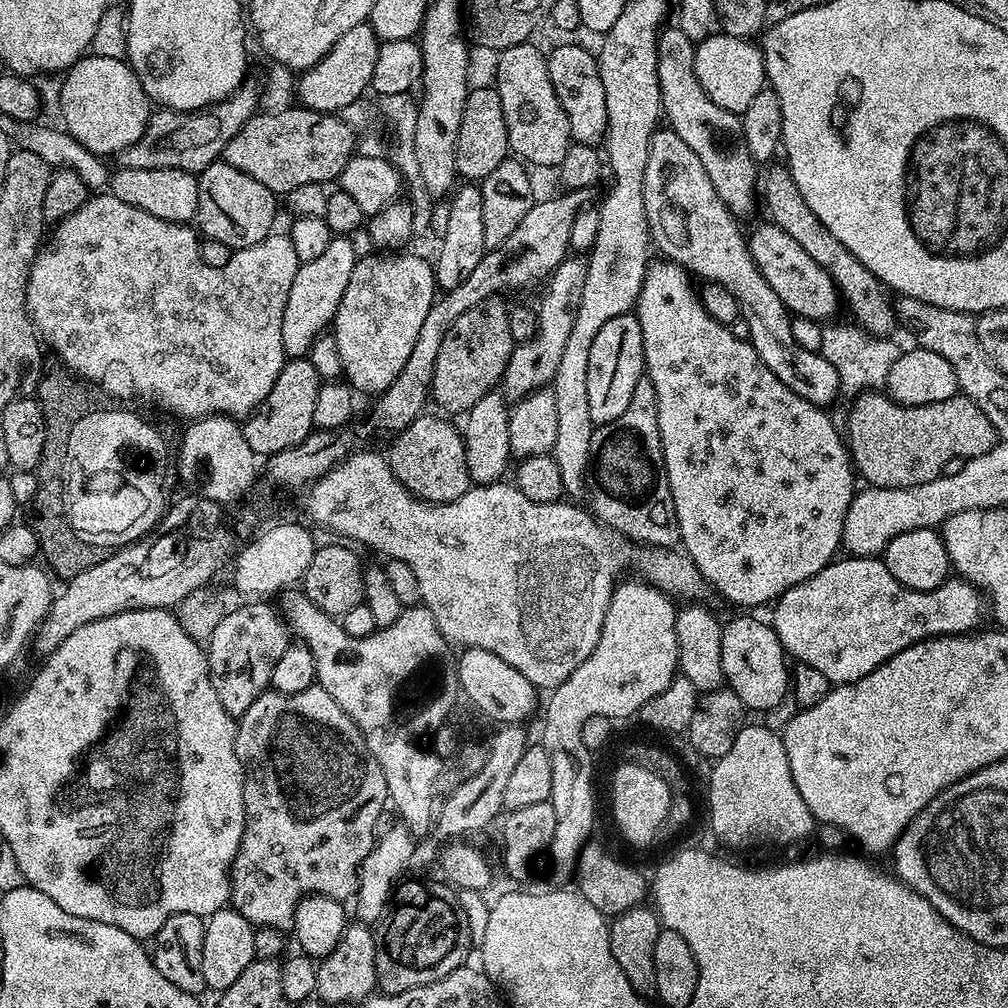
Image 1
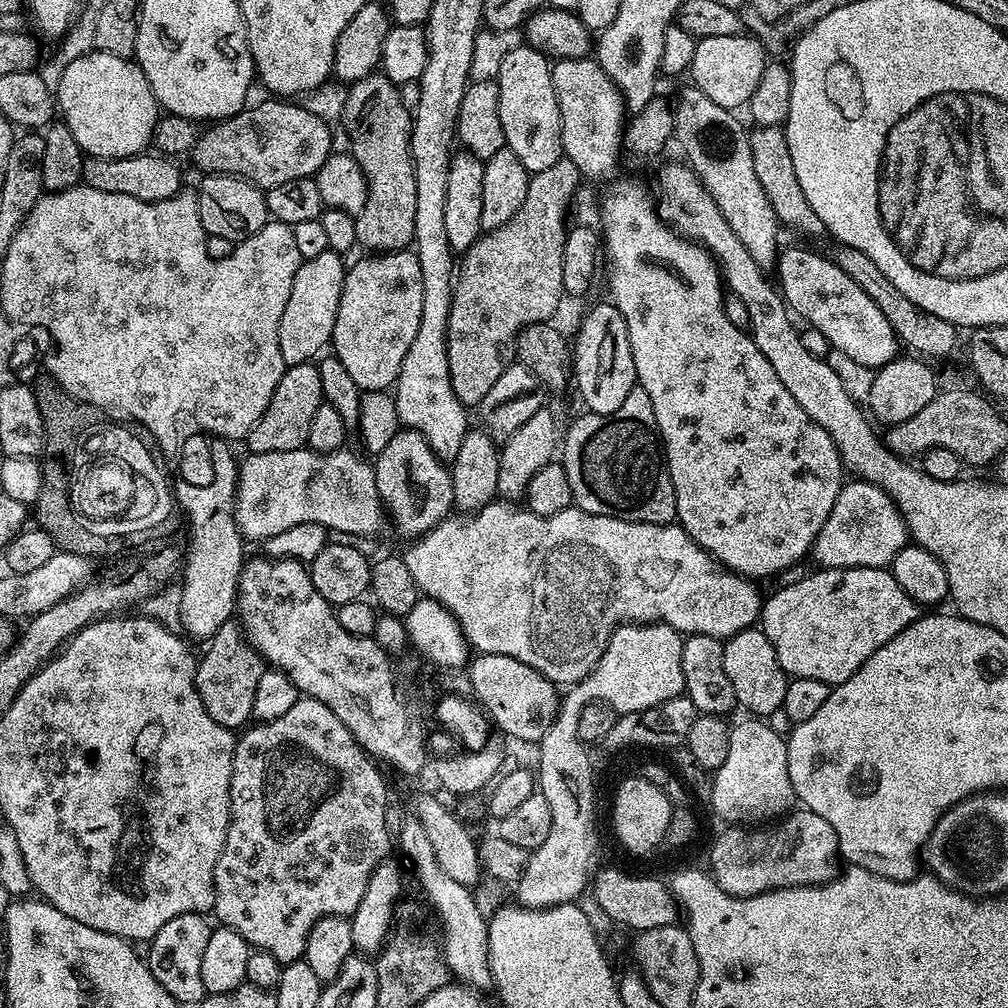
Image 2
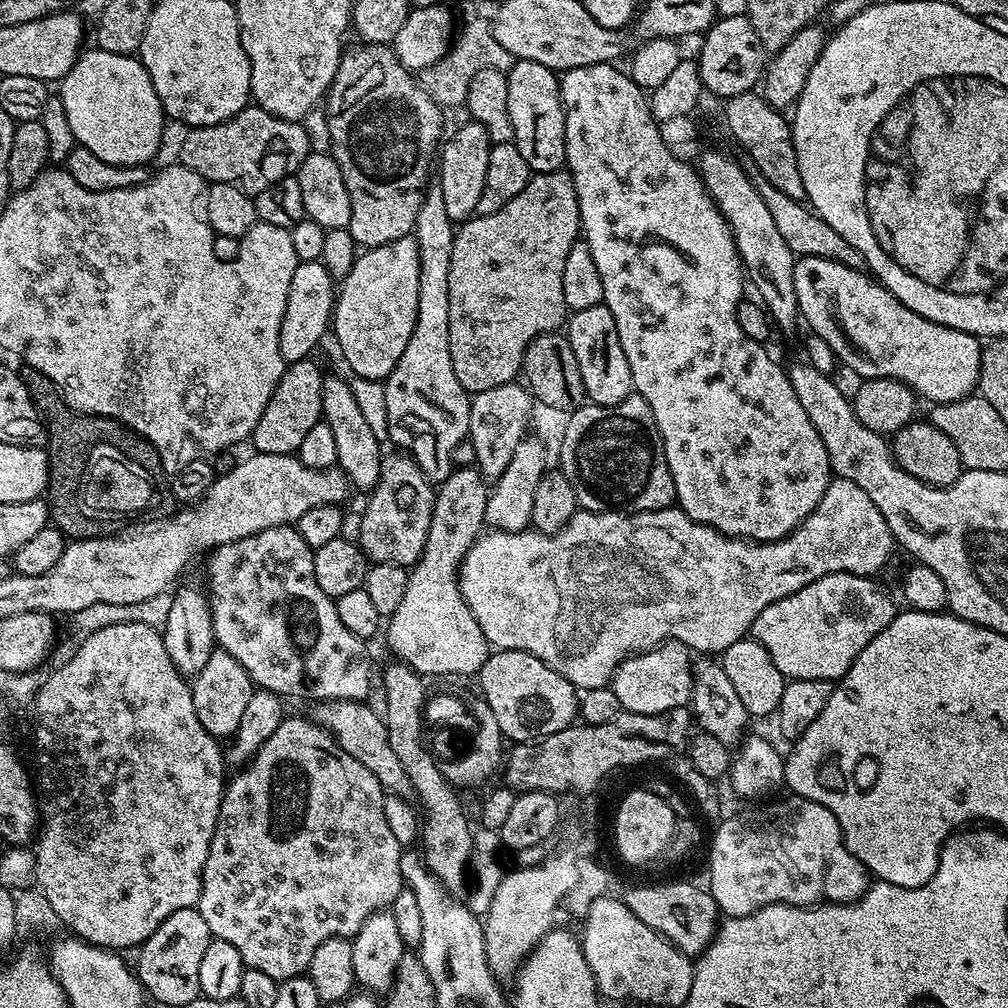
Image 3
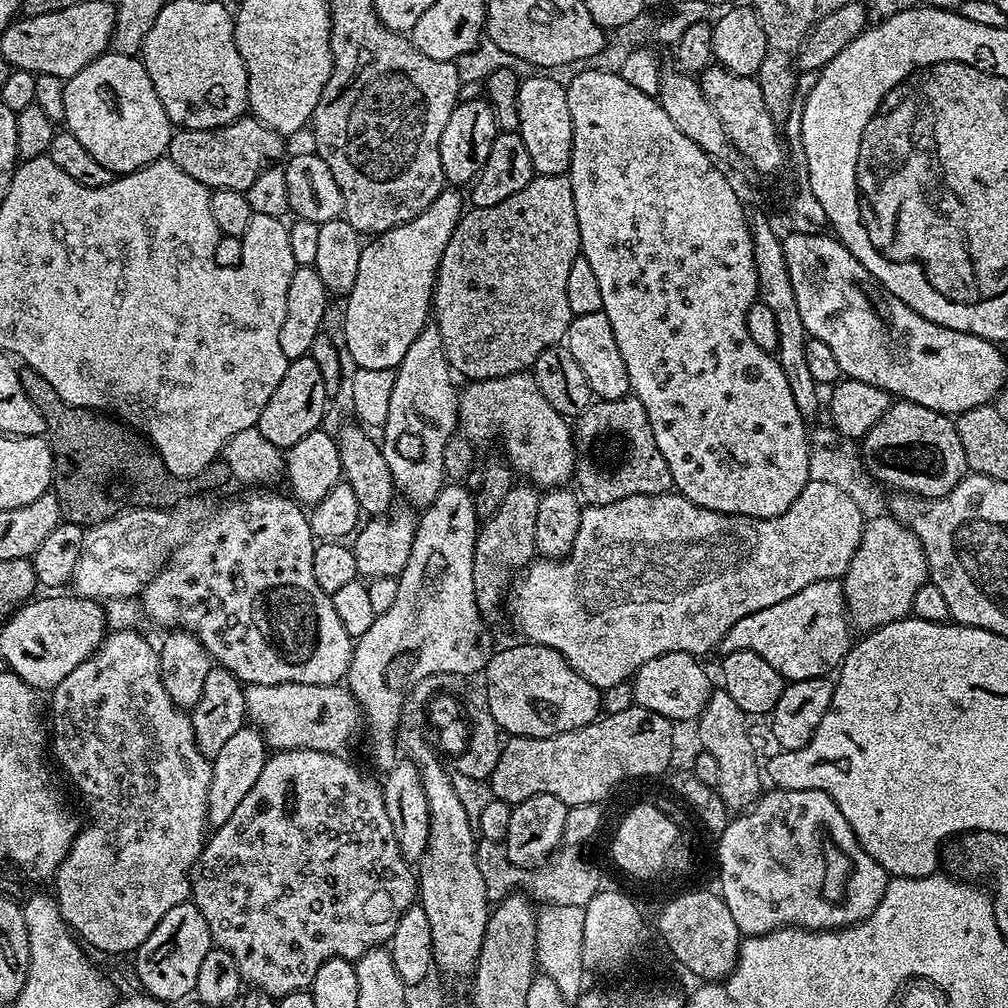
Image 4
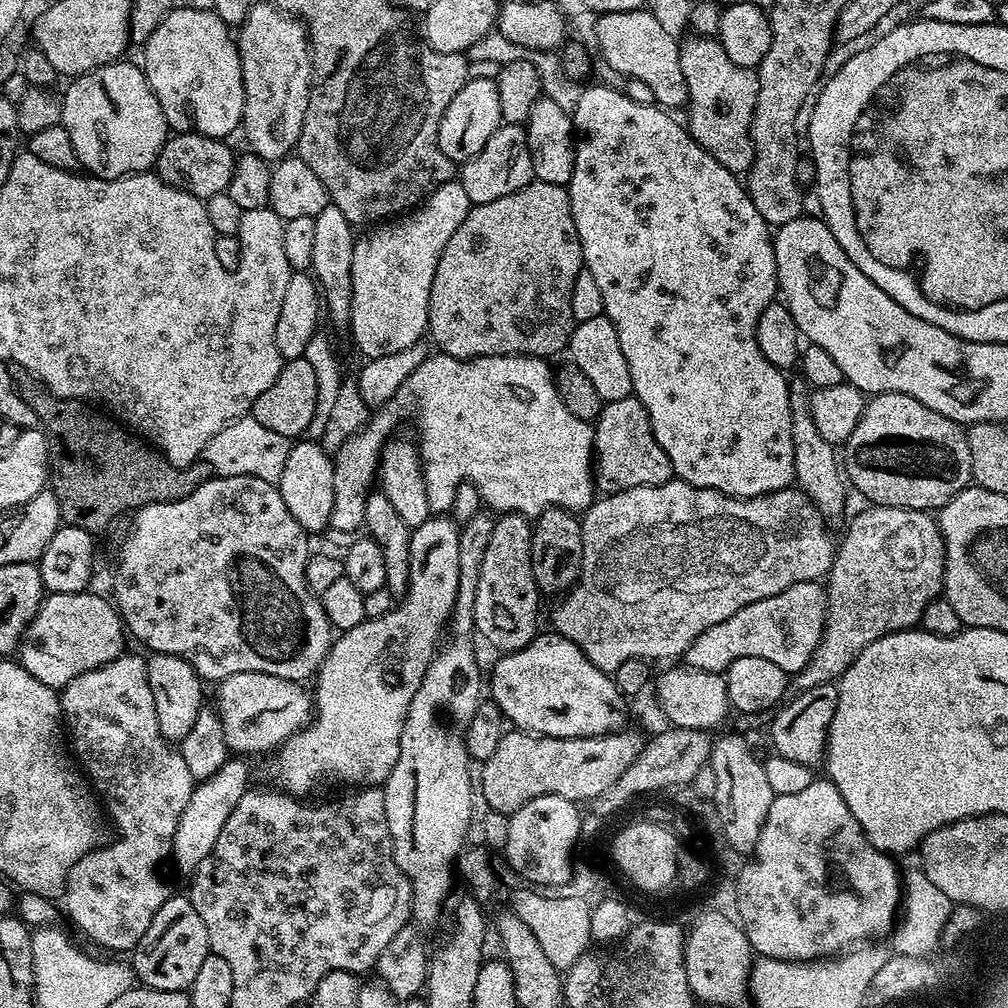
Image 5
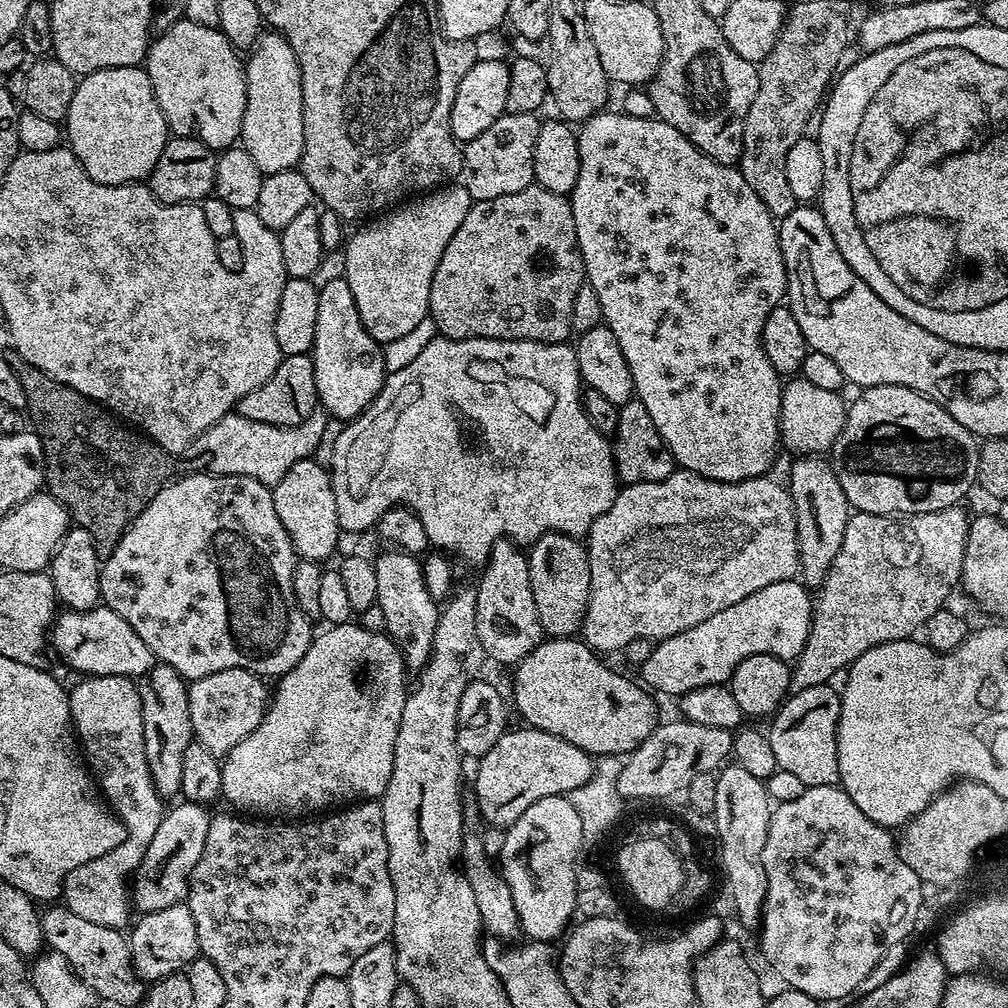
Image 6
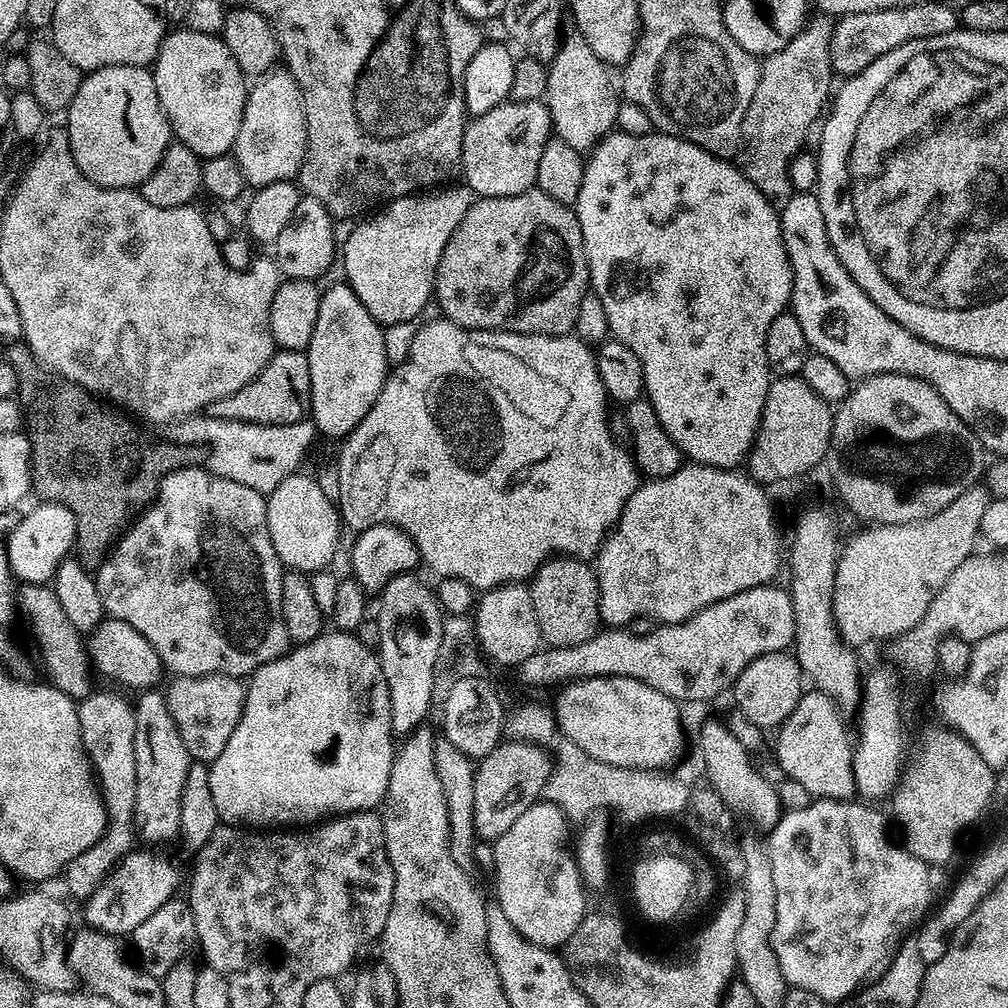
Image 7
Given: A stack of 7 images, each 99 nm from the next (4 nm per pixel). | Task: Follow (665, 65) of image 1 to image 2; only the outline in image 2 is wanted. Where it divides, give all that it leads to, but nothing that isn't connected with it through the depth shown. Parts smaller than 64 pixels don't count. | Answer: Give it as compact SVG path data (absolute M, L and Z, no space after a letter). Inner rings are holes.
M687 86L674 100L676 113L675 143L680 143L684 151L683 159L689 168L696 171L697 178L706 186L710 198L722 210L722 218L730 225L730 230L738 234L742 246L746 246L750 258L765 270L776 267L778 253L781 251L780 232L782 225L774 214L774 206L766 199L766 190L762 190L762 182L758 182L758 174L754 171L754 154L749 129L740 125L735 111L718 106L711 98L706 98L702 90L695 86Z

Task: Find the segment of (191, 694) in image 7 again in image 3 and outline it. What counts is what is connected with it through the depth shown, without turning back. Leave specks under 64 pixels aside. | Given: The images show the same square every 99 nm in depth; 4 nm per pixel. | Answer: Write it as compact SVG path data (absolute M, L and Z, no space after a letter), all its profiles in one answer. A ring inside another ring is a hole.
M325 700L315 705L314 720L334 737L338 746L342 746L346 754L350 754L350 758L358 758L358 762L362 762L362 766L366 766L366 770L370 770L370 774L378 778L385 793L405 798L411 797L413 790L410 774L406 774L402 761L398 759L398 754L394 754L390 746L383 715L377 709L375 712L370 705L371 703L368 702L354 700Z

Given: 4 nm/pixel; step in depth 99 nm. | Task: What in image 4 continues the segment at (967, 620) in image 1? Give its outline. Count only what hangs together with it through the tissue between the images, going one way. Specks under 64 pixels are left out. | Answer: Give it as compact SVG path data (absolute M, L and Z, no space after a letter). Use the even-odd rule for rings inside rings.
M823 580L790 594L790 598L782 598L782 602L774 602L774 606L766 606L766 610L746 614L724 635L719 651L727 654L750 650L758 658L766 658L785 681L791 682L835 673L853 643L854 629L844 607L843 583Z

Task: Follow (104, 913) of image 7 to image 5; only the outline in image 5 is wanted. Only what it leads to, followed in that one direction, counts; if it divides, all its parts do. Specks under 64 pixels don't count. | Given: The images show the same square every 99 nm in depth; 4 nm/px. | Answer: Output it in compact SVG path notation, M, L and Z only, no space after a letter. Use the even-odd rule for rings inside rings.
M230 758L210 778L199 781L190 794L190 802L186 802L186 810L182 810L182 818L178 818L178 830L174 830L172 839L171 863L176 863L180 872L195 873L196 868L214 850L214 842L218 842L218 834L222 834L222 826L226 826L226 818L234 814L234 806L249 791L248 764L244 758Z

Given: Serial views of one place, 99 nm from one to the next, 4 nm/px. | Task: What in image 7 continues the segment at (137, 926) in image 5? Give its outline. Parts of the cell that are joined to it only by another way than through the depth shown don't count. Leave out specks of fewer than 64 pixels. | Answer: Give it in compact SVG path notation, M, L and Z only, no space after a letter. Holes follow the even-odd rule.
M93 691L78 704L78 722L84 743L84 752L92 763L93 773L100 785L100 797L104 799L104 809L108 815L108 829L104 837L90 850L82 850L78 858L69 862L62 873L62 881L68 892L77 902L88 899L90 894L112 872L113 868L133 851L137 843L136 823L134 822L134 722L136 713L133 705L112 692Z

